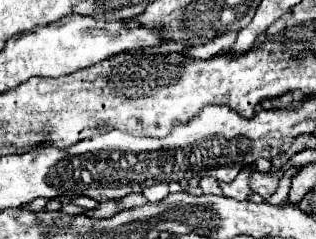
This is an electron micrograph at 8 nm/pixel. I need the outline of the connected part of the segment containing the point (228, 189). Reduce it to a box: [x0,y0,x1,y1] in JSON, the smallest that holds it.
[219,165,255,201]

